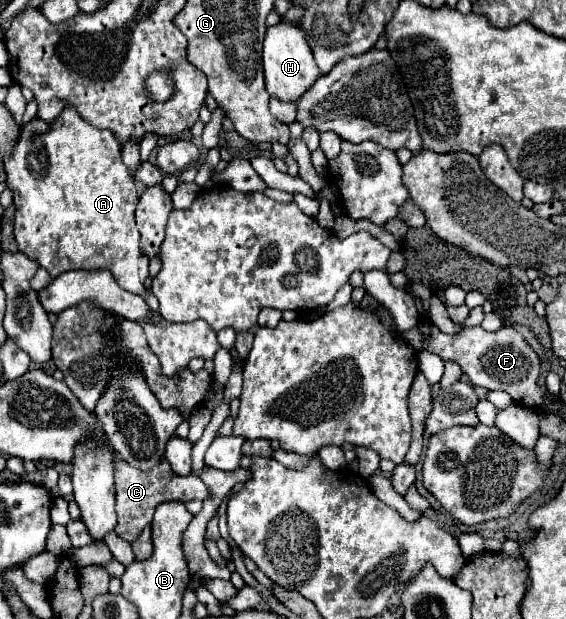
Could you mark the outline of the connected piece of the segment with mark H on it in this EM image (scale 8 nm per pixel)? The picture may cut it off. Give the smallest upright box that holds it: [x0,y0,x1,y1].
[262,22,320,102]

